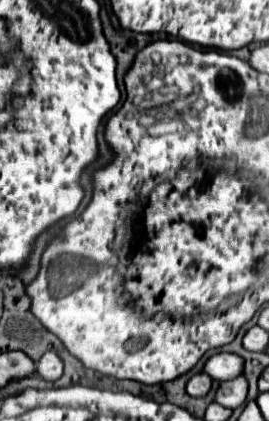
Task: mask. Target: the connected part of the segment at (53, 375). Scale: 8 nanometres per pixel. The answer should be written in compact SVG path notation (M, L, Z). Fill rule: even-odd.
M46 351L36 363L36 371L46 381L56 381L62 375L62 359L54 351Z

